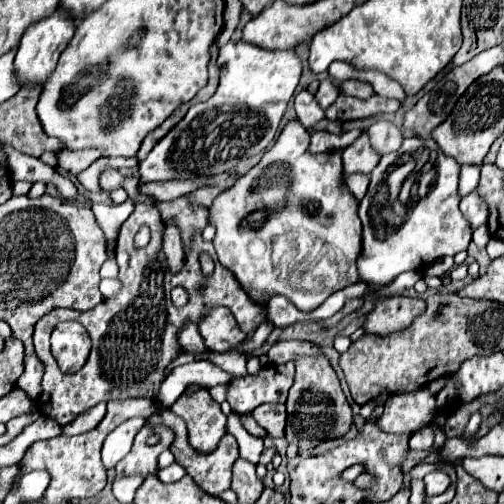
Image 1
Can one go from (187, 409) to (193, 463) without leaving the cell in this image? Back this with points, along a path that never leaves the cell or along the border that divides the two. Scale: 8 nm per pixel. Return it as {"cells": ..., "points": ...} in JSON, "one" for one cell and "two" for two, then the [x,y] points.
{"cells":"two","points":[[167,409],[185,421],[189,444],[198,453],[208,454],[215,451],[216,447],[220,444],[220,439],[227,432]]}

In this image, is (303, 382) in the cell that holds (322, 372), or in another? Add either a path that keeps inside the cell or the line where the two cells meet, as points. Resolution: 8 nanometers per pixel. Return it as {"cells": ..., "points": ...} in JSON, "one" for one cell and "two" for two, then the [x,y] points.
{"cells":"one","points":[[311,374]]}

